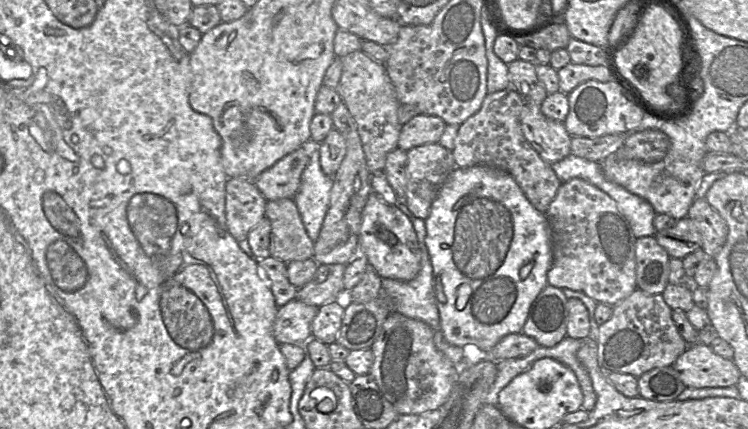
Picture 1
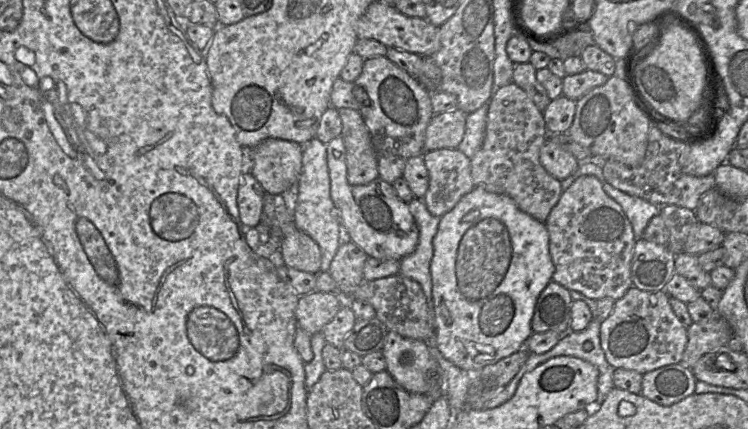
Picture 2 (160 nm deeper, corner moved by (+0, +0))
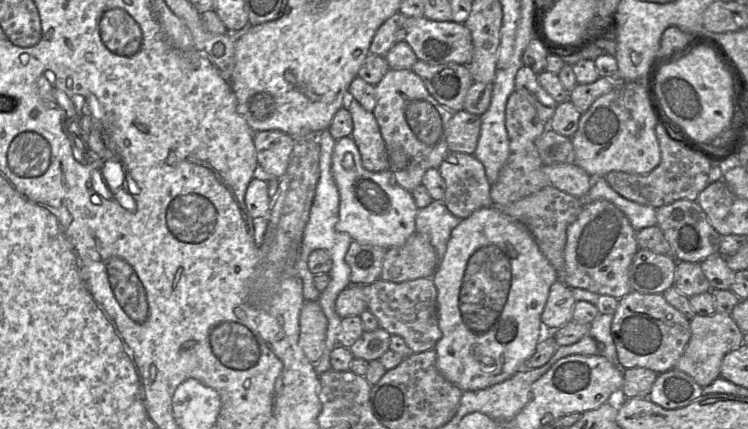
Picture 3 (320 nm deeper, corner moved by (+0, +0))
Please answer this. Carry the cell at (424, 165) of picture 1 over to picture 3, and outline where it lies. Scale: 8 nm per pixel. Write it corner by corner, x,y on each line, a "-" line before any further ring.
449,151
438,170
446,184
442,202
454,216
464,219
480,208
493,205
490,196
491,184
485,168
473,154

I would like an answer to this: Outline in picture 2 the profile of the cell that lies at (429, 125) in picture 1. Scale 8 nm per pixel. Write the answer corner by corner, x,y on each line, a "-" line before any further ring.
459,109
434,114
426,128
424,150
457,148
465,133
466,116

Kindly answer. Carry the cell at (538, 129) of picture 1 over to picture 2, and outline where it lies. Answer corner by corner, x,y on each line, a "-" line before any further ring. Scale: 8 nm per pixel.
548,138
540,149
540,162
549,174
559,181
573,174
580,165
570,152

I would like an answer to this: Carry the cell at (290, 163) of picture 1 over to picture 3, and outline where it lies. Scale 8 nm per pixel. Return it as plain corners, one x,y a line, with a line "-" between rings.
279,130
254,134
257,162
264,176
280,179
287,171
294,148
294,138

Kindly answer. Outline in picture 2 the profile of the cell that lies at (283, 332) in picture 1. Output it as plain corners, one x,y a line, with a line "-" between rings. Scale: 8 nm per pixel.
312,291
299,297
295,311
298,327
310,335
320,332
346,301
337,293

